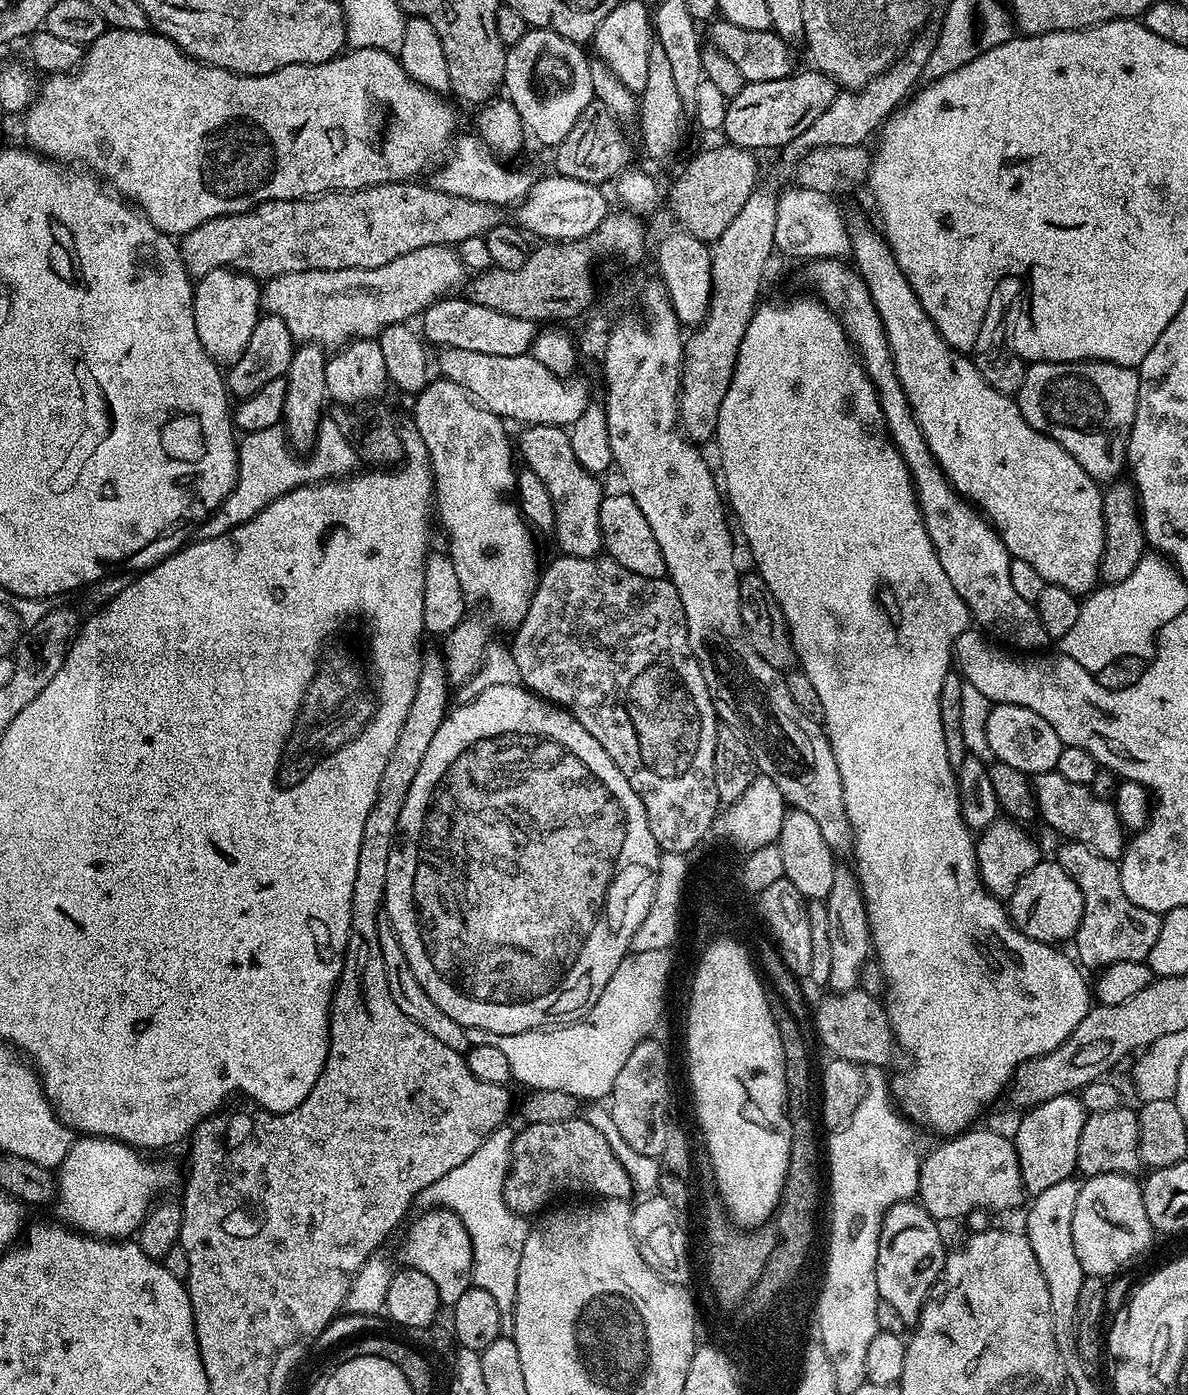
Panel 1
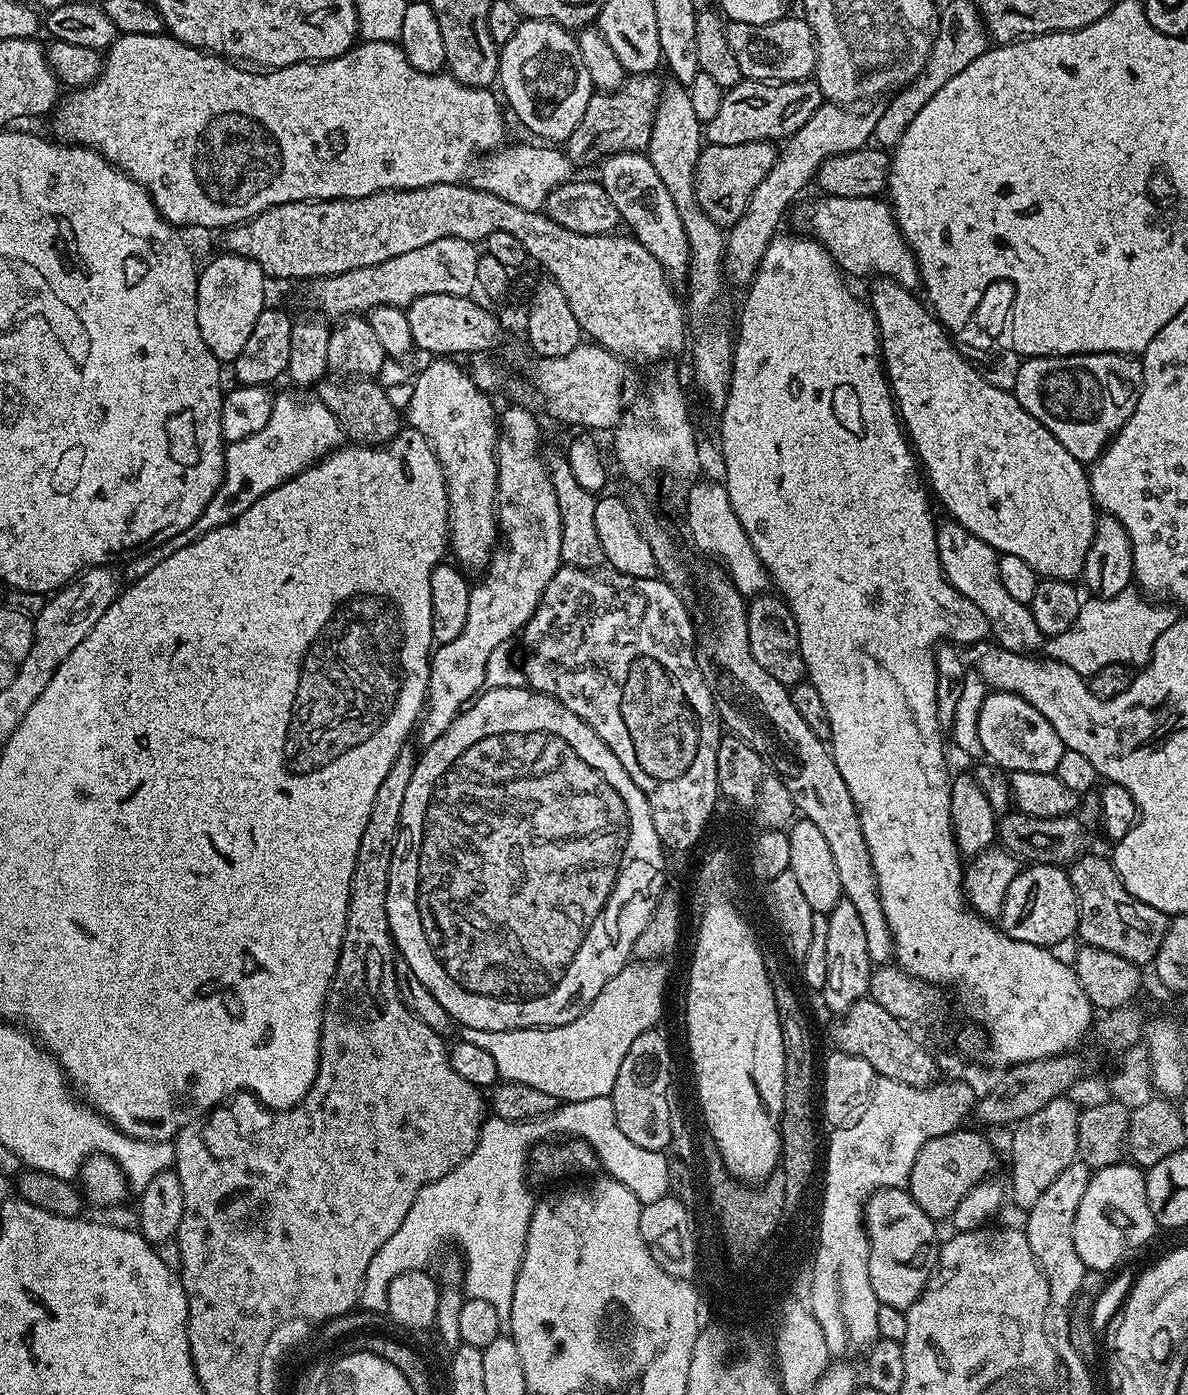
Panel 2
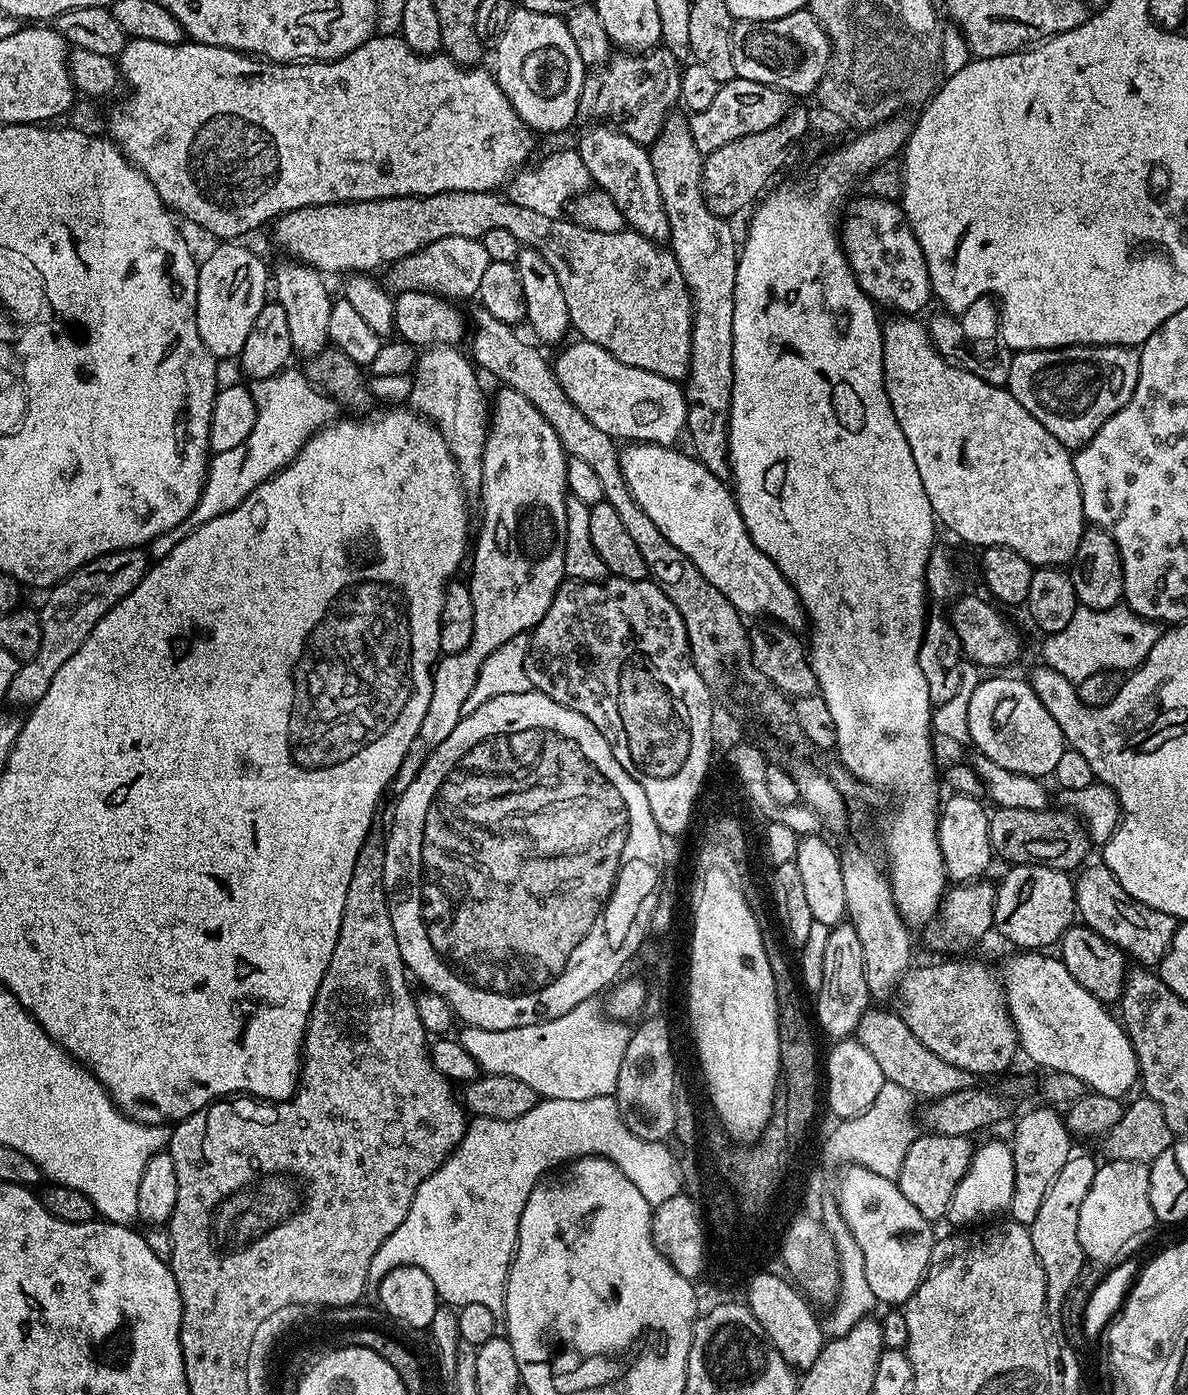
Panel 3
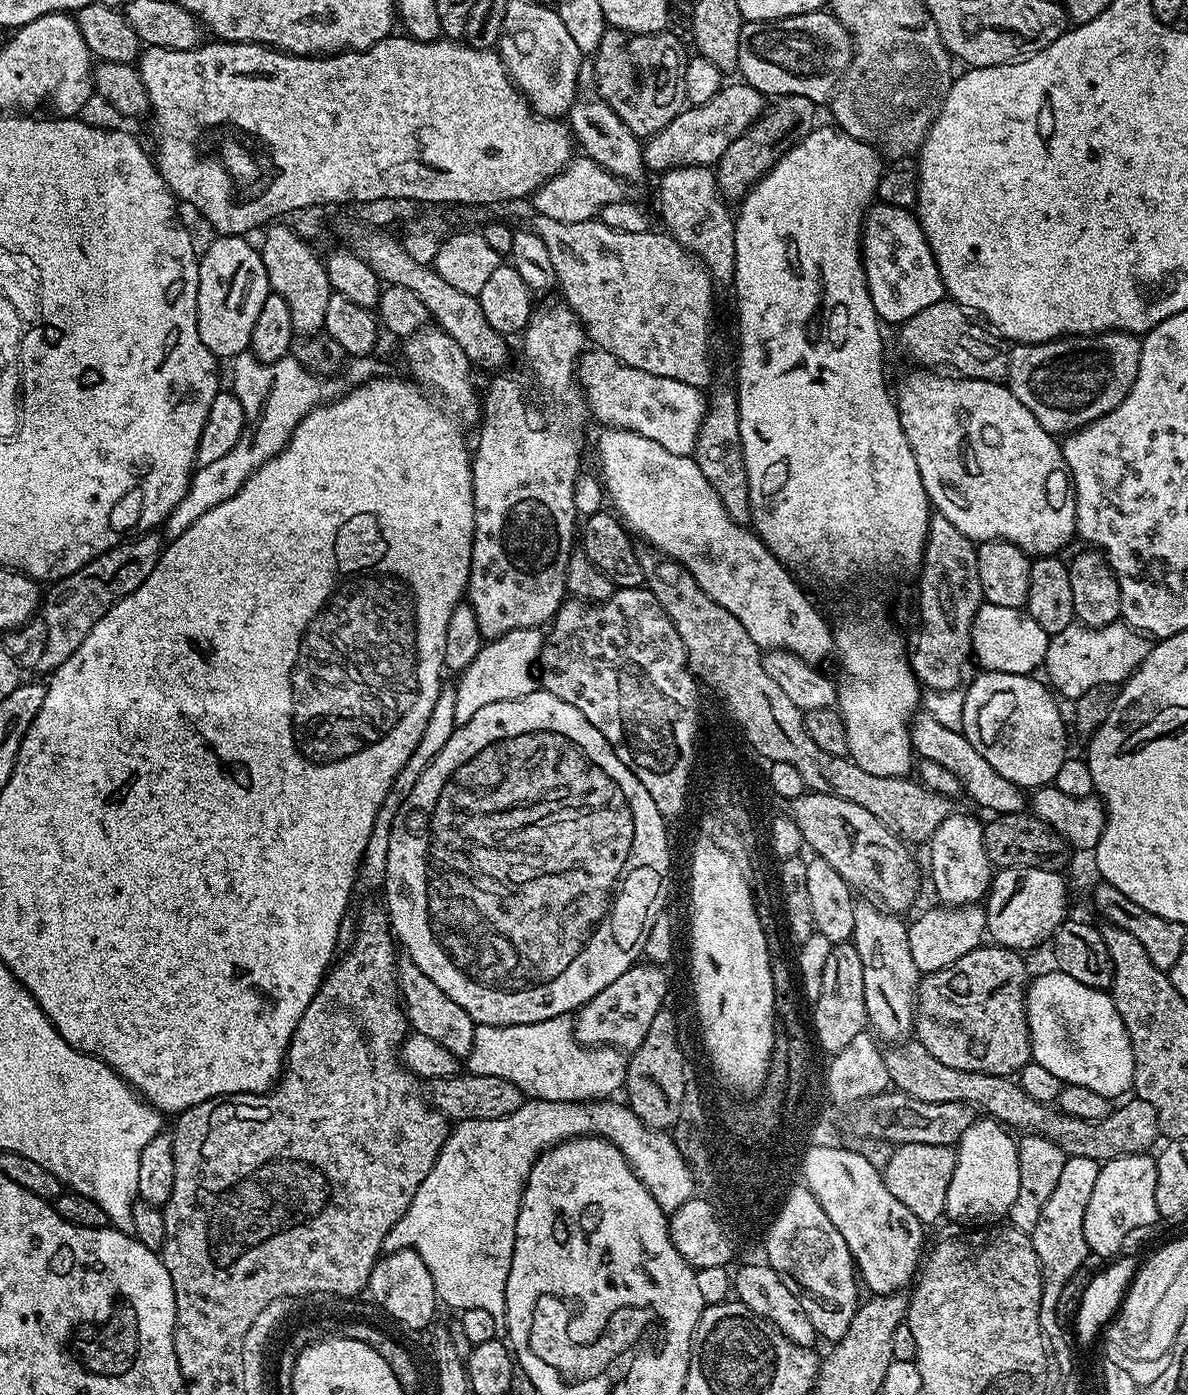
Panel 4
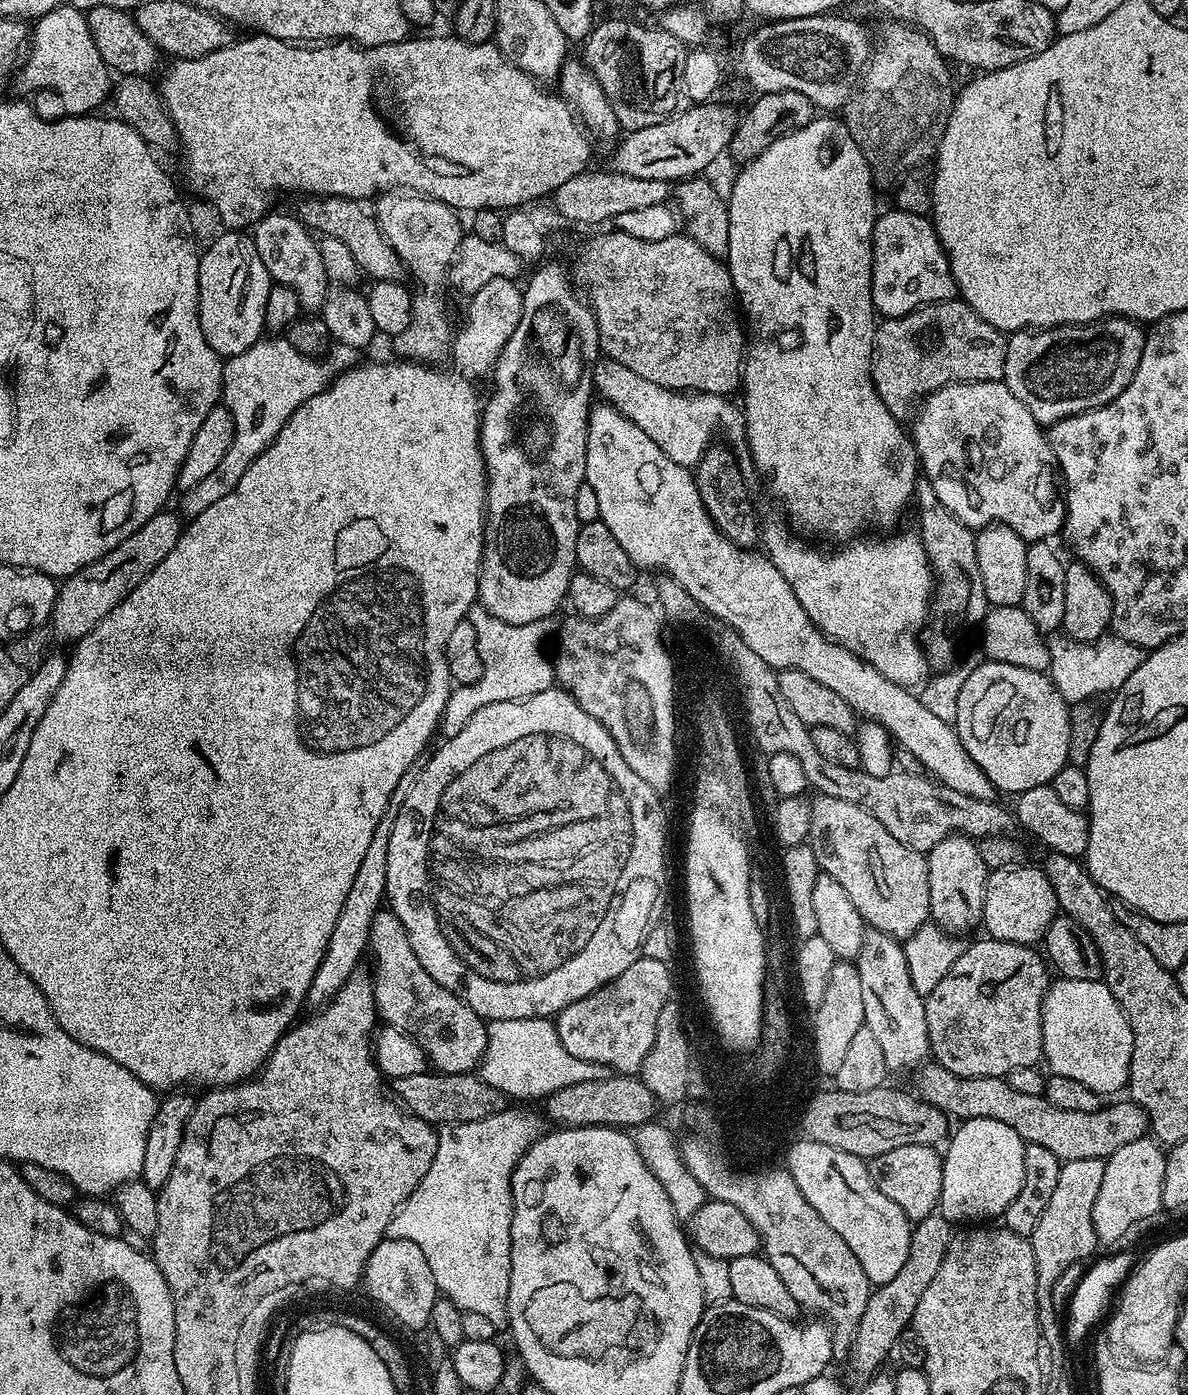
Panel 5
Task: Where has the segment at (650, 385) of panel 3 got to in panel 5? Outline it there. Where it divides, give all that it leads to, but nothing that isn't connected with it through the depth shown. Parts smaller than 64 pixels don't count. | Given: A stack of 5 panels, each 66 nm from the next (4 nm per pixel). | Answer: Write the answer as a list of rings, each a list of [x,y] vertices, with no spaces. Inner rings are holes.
[[[607,358],[601,359],[591,369],[590,380],[591,376],[600,391],[599,399],[617,408],[627,420],[638,426],[638,430],[642,430],[642,434],[646,434],[646,438],[650,438],[650,442],[659,446],[662,454],[666,454],[683,468],[691,469],[699,464],[704,452],[713,443],[712,435],[719,428],[732,440],[745,439],[741,409],[737,405],[735,408],[730,402],[731,399],[711,396],[705,392],[675,392],[666,386],[658,386],[646,378],[641,378],[639,374],[634,374],[634,370],[626,370],[626,366]]]

